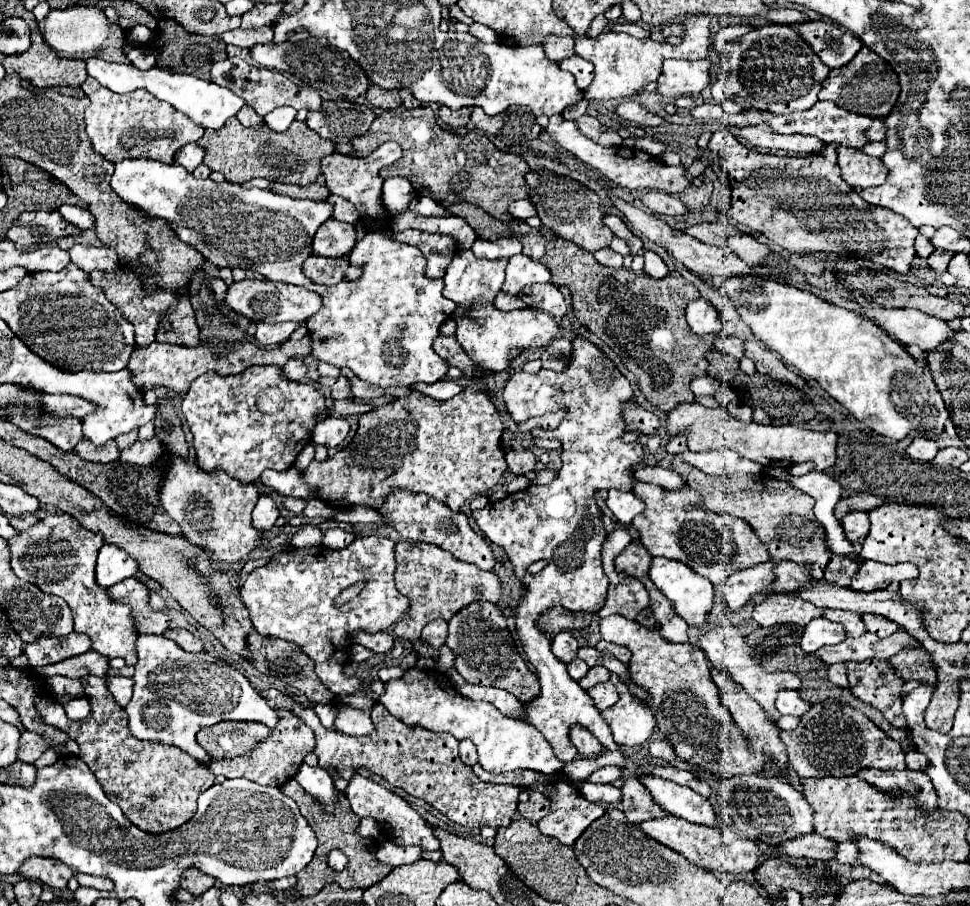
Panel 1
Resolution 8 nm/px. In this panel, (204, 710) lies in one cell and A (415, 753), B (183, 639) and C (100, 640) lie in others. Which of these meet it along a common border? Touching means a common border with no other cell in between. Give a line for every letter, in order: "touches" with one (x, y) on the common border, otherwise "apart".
A: touches (266, 701)
B: touches (179, 645)
C: touches (136, 650)

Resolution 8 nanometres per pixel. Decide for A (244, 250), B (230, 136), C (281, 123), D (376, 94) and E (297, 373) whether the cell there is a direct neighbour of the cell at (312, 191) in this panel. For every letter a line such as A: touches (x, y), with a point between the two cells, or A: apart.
A: touches (297, 198)
B: touches (294, 184)
C: apart
D: apart
E: apart

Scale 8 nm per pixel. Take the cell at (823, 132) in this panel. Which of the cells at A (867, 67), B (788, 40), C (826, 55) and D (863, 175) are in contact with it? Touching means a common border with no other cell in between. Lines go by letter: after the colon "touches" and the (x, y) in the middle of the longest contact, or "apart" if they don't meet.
A: touches (846, 108)
B: touches (787, 113)
C: apart
D: touches (848, 146)

